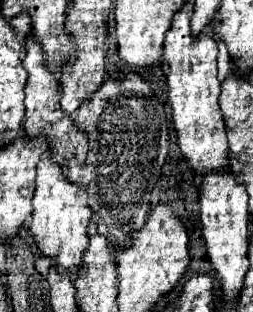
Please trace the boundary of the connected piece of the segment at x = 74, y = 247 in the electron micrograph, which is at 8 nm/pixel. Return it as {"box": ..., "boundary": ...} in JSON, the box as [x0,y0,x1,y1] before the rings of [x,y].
{"box":[31,153,93,279],"boundary":[[[45,153],[41,157],[41,163],[37,165],[37,189],[35,189],[35,197],[33,197],[33,217],[31,217],[31,235],[35,239],[35,245],[39,249],[39,253],[43,257],[49,257],[51,259],[51,265],[61,273],[61,275],[71,275],[73,279],[79,277],[81,267],[83,267],[83,253],[85,249],[89,247],[89,235],[87,235],[87,227],[91,223],[91,215],[93,211],[89,209],[87,205],[87,193],[83,187],[75,185],[75,183],[69,183],[65,177],[63,177],[63,169],[57,167],[51,159],[49,159],[49,153]]]}

